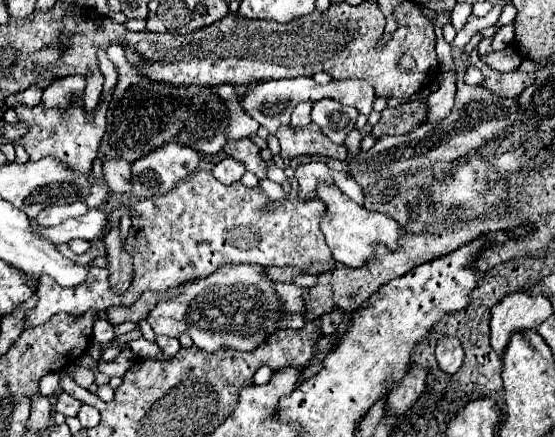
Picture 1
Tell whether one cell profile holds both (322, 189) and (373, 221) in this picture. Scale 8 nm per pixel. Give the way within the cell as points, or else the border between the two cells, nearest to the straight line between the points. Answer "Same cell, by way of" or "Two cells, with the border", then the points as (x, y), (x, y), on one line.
Same cell, by way of (348, 217)

